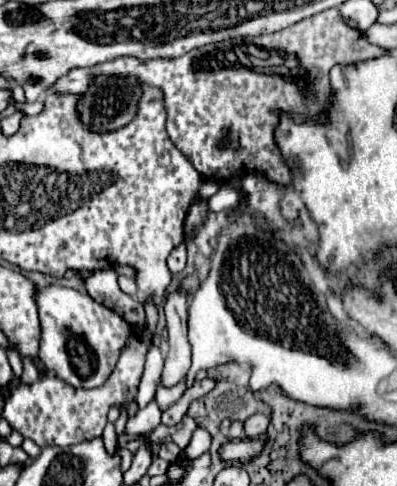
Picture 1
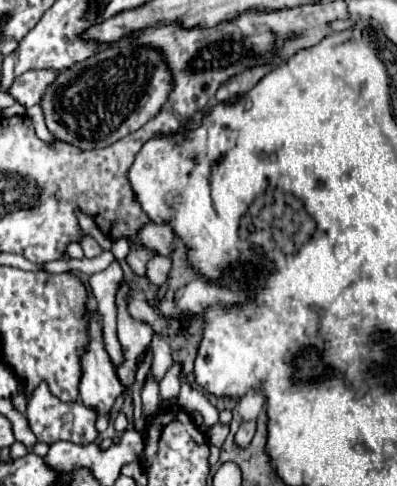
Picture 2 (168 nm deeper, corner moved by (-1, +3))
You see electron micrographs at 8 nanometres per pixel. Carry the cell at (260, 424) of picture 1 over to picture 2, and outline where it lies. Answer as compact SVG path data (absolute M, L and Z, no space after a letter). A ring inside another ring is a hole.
M244 421L244 423L240 425L234 441L236 441L240 447L248 447L250 441L252 441L252 437L254 437L254 433L256 433L256 421Z

